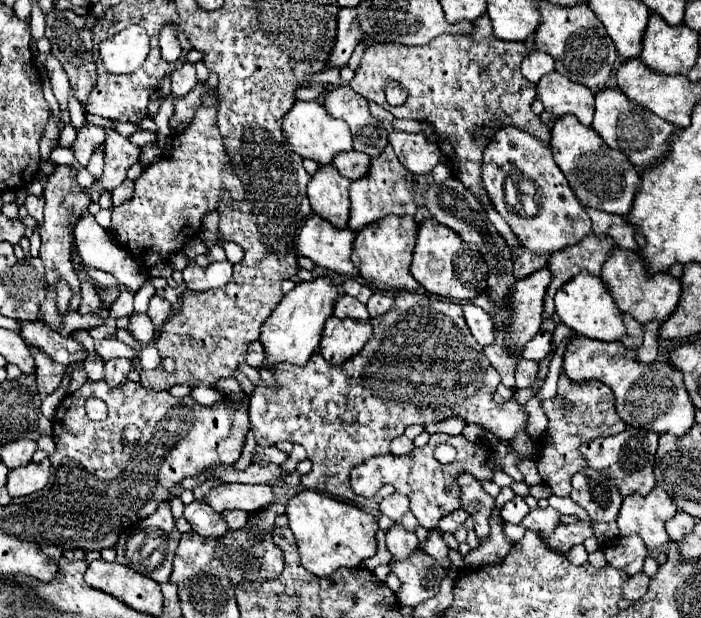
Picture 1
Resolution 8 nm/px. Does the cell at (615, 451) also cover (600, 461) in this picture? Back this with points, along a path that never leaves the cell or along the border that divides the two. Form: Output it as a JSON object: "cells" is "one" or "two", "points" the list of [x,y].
{"cells":"one","points":[[608,458]]}

